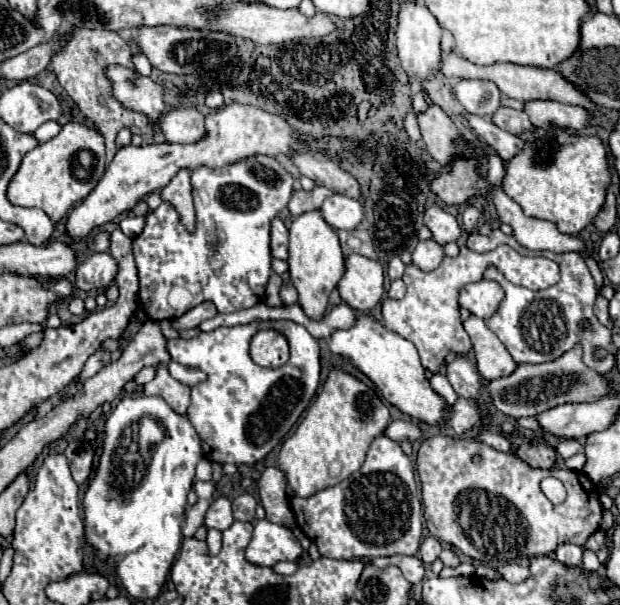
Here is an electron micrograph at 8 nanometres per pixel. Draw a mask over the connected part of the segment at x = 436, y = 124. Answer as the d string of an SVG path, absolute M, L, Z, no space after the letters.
M429 104L427 110L415 112L421 138L429 150L429 154L441 164L447 166L453 156L471 156L473 146L455 146L453 140L459 136L457 126L451 122L451 118L435 104Z

